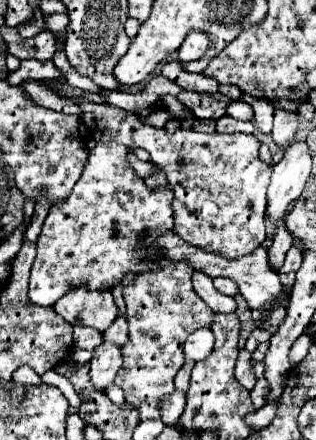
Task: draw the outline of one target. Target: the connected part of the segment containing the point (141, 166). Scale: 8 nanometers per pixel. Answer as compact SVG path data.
M129 150L127 160L129 160L129 164L135 168L135 172L137 172L141 178L147 178L147 176L151 174L151 170L153 170L153 164L151 164L151 162L143 162L143 160L139 160L139 158L135 158L133 150Z

